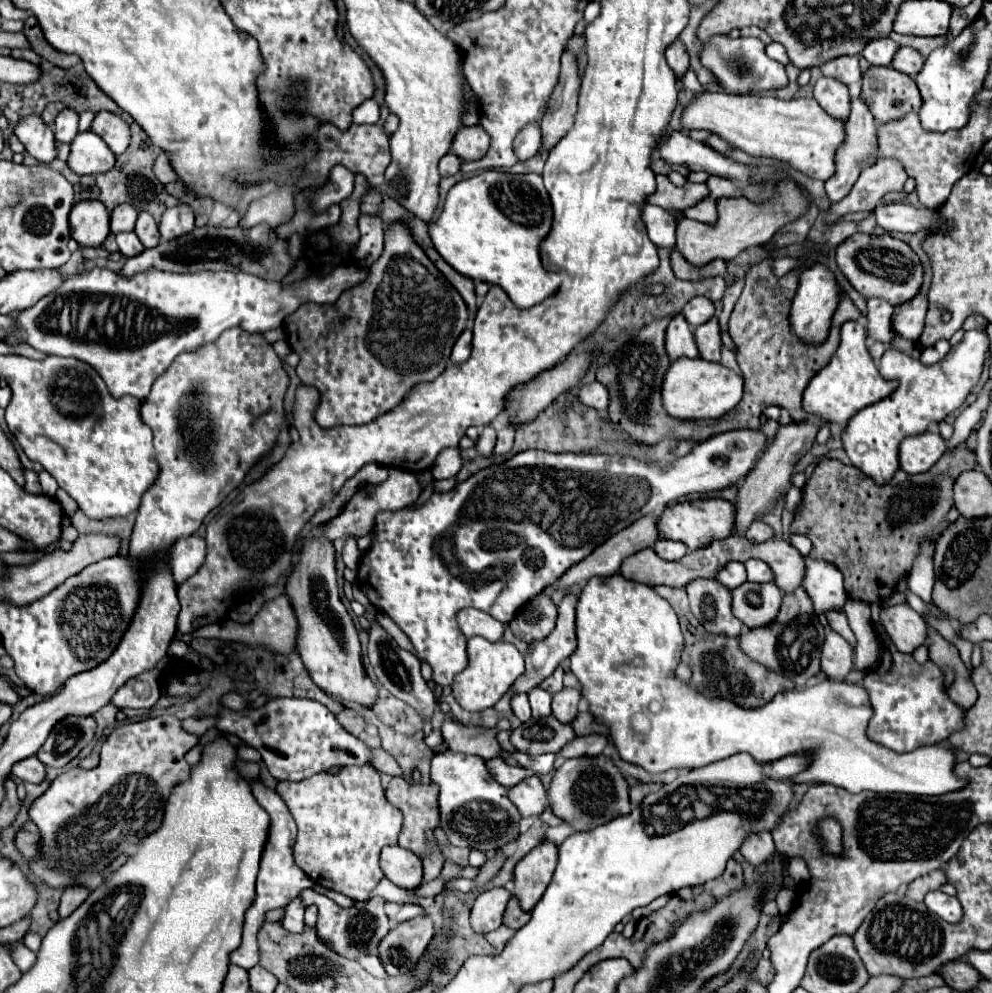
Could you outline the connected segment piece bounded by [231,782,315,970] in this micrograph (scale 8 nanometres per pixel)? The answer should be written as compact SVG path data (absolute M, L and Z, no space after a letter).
M253 782L253 796L259 800L259 804L271 816L271 832L269 832L269 840L267 840L267 846L265 846L265 852L261 858L261 870L259 870L259 878L257 878L257 896L245 916L243 942L241 942L239 950L235 950L231 954L231 964L237 964L245 970L251 970L253 966L259 964L257 932L259 932L259 926L263 926L263 922L265 922L265 912L269 912L273 908L287 906L291 900L295 900L299 896L301 890L311 888L315 884L311 878L307 878L307 874L293 860L293 844L295 844L297 828L295 828L295 820L291 818L285 802L279 798L279 794L275 790L263 786L261 782Z

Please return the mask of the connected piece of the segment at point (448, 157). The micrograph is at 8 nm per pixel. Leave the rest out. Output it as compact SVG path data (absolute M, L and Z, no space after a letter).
M449 152L449 154L445 154L445 156L441 158L441 162L439 162L439 172L441 172L441 176L453 176L453 174L459 172L459 166L461 166L461 158L455 156L453 152Z

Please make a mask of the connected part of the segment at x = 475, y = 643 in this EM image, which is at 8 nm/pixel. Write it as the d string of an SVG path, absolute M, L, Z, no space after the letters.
M475 636L467 644L469 666L455 676L453 696L461 704L461 708L469 712L481 712L485 708L495 706L495 702L511 688L511 684L525 672L523 654L509 642L489 642L481 636Z

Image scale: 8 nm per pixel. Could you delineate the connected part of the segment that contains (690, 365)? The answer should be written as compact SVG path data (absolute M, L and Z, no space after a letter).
M679 358L675 360L663 380L663 406L665 410L681 420L703 420L703 418L721 418L729 410L733 410L741 396L743 396L743 378L721 366L721 364L711 364L703 358Z

